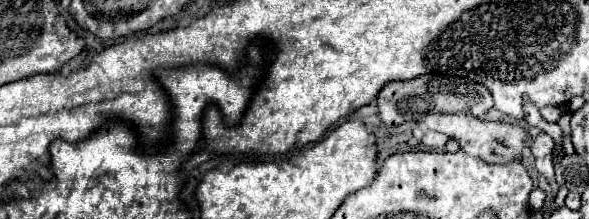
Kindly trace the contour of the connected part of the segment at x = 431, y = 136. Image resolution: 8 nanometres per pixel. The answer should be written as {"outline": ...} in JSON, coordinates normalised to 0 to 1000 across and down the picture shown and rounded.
{"outline":[[[725,594],[718,639],[715,639],[715,658],[732,676],[732,685],[749,685],[756,667],[756,648],[759,648],[759,621],[745,612],[745,603],[735,603],[735,594]]]}

